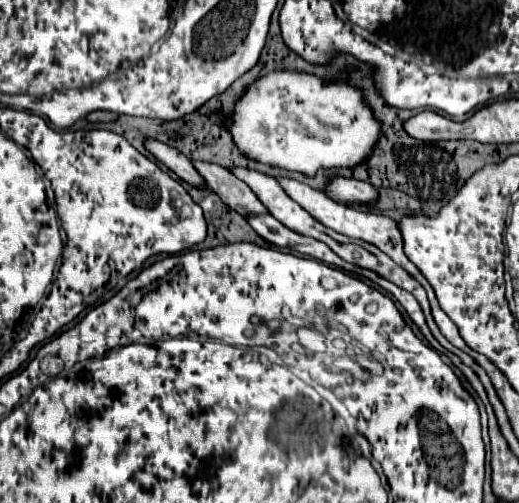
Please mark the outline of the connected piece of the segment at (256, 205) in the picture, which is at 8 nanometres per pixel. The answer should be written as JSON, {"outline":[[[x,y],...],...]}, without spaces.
{"outline":[[[195,163],[195,169],[199,171],[199,175],[203,175],[207,187],[215,191],[221,197],[221,201],[239,215],[265,213],[265,207],[255,197],[255,193],[235,175],[231,175],[229,169],[219,167],[215,163]]]}

